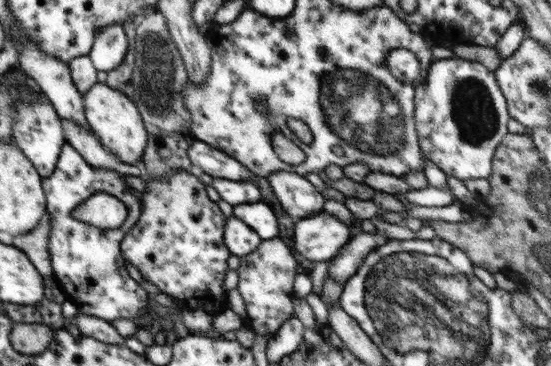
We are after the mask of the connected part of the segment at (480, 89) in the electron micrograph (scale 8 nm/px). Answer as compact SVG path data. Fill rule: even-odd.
M456 56L433 61L426 81L417 85L414 102L415 131L427 159L460 181L491 178L493 157L510 120L493 71Z

